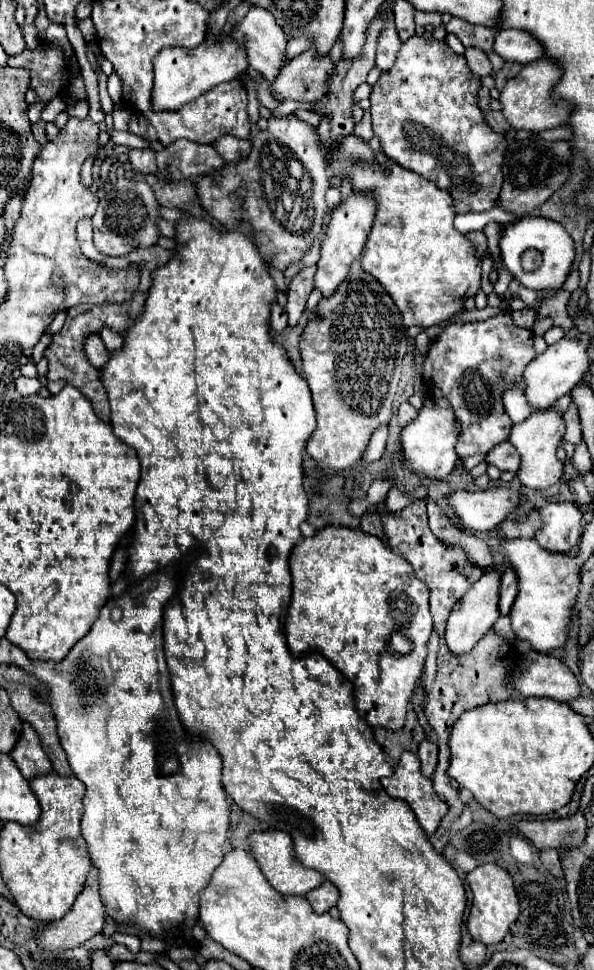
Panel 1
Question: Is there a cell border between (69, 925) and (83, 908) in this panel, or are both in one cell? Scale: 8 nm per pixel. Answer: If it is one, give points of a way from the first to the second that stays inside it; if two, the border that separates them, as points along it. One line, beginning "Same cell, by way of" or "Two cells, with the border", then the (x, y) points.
Same cell, by way of (77, 917)

